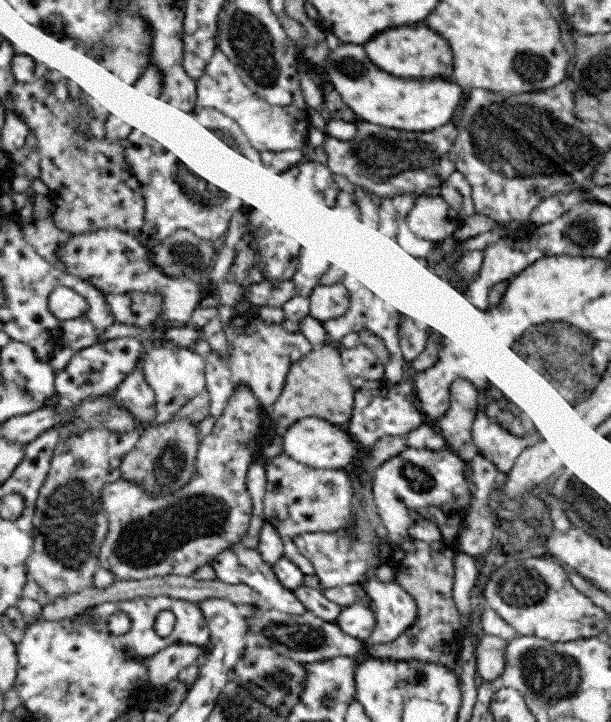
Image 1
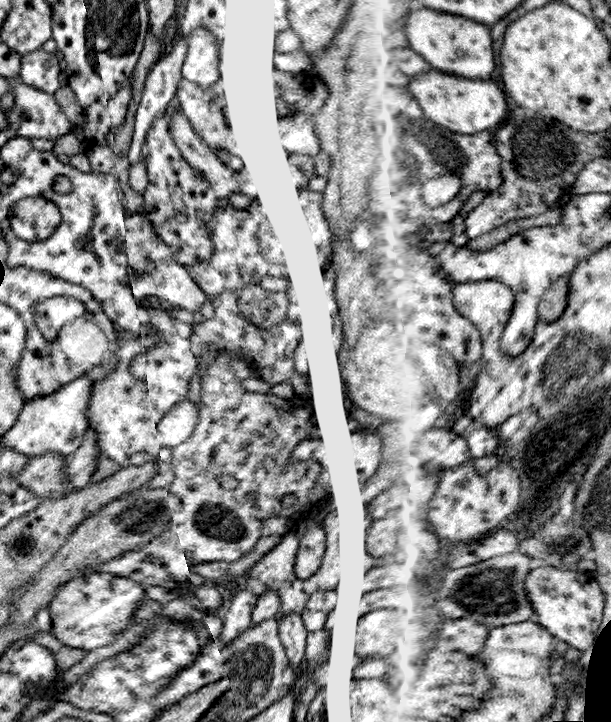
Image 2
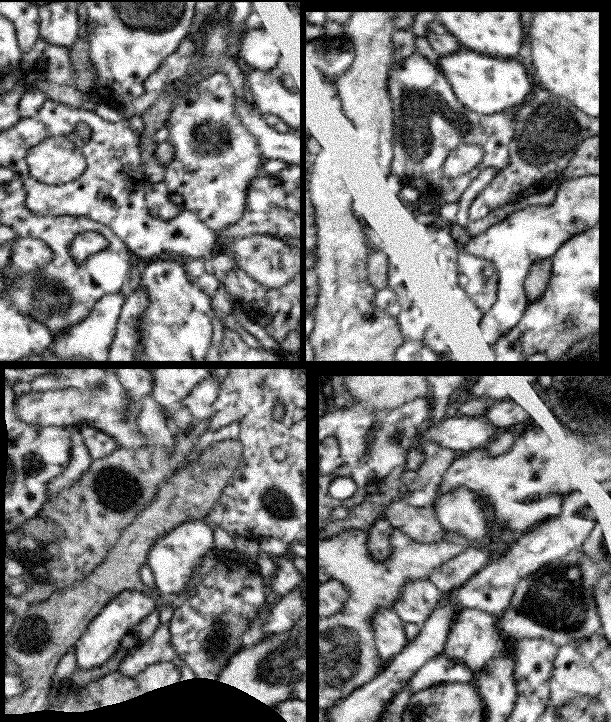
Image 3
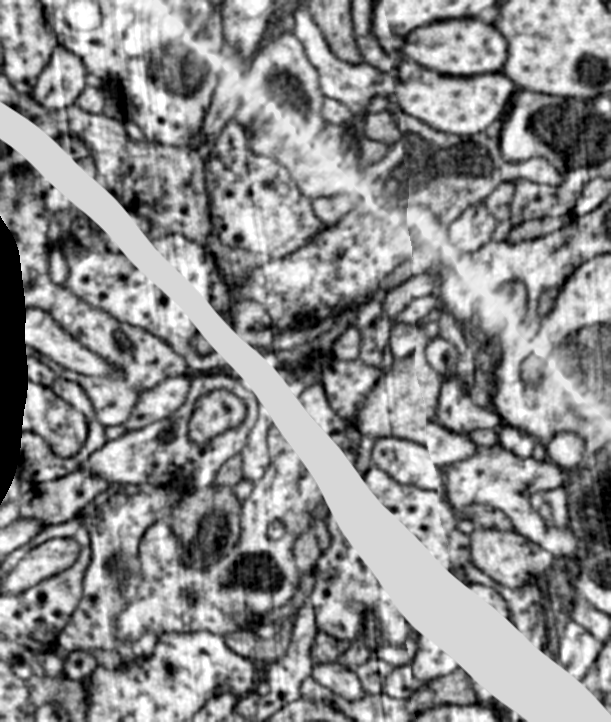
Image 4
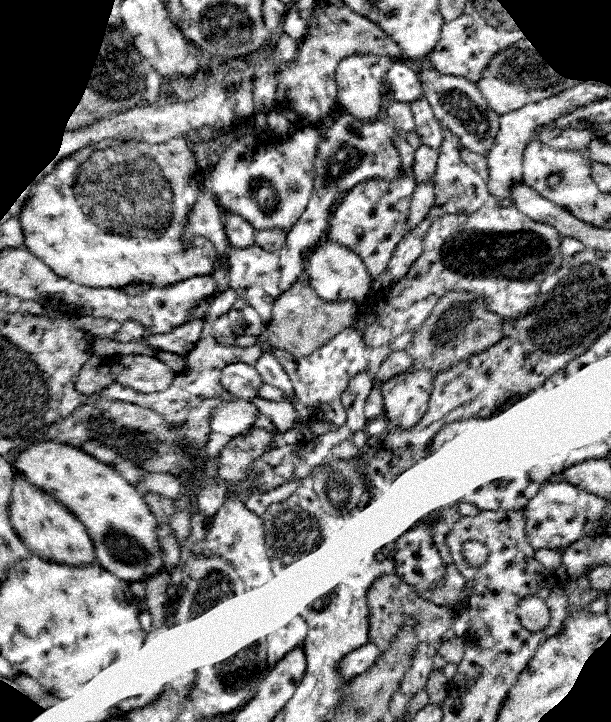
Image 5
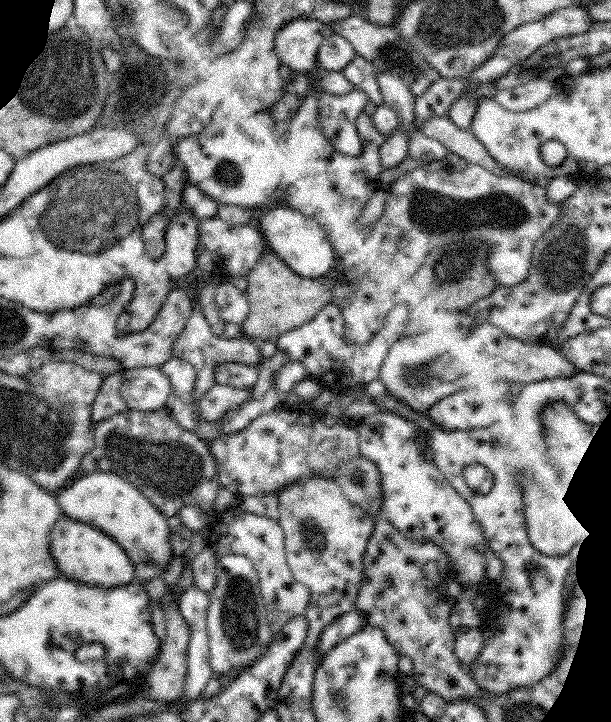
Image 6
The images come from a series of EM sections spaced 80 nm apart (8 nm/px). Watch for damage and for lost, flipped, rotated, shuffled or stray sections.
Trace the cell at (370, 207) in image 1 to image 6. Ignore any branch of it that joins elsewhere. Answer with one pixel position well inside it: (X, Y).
(220, 397)

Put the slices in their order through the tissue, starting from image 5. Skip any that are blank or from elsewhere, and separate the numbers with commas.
5, 1, 6, 4, 2, 3

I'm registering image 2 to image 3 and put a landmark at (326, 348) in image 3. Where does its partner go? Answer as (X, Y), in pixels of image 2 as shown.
(358, 368)

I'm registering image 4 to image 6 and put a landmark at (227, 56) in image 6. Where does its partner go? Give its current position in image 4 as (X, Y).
(535, 568)

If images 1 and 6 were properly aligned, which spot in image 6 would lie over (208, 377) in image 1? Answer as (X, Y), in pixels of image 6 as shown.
(382, 352)

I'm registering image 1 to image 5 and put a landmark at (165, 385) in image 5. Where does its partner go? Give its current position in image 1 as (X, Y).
(413, 220)

